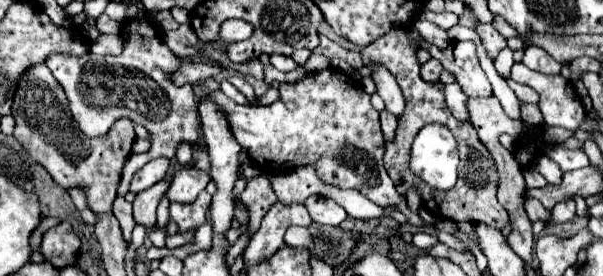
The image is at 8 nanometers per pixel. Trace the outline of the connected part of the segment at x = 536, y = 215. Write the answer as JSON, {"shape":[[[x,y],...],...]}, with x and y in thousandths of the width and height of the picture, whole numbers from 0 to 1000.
{"shape":[[[874,714],[874,728],[871,728],[871,764],[874,764],[874,786],[877,786],[881,801],[900,793],[904,808],[910,808],[910,764],[897,743],[897,728],[894,728],[894,721]]]}

